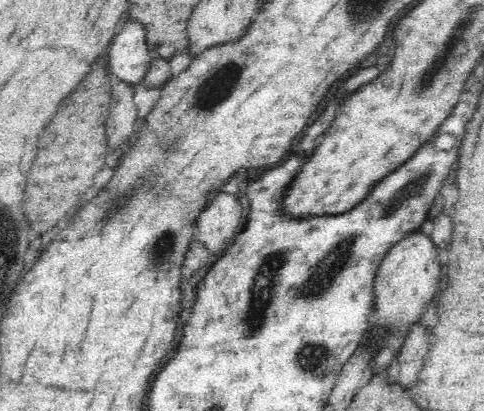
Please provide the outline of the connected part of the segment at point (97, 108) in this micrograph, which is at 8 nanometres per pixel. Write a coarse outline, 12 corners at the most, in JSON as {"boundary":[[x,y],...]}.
{"boundary":[[102,58],[61,102],[29,170],[35,236],[93,186],[114,78]]}

